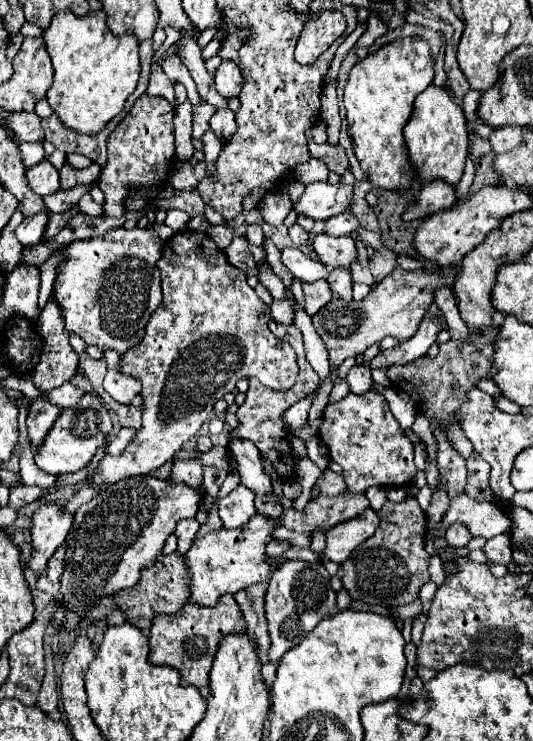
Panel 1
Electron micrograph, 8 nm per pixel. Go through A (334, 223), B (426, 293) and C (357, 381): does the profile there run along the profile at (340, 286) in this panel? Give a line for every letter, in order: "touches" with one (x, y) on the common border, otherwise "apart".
A: apart
B: touches (343, 299)
C: apart

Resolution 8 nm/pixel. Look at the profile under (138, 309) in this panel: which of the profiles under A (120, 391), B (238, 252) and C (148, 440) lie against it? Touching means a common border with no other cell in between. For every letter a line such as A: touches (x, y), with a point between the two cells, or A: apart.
A: touches (115, 351)
B: apart
C: touches (158, 305)

